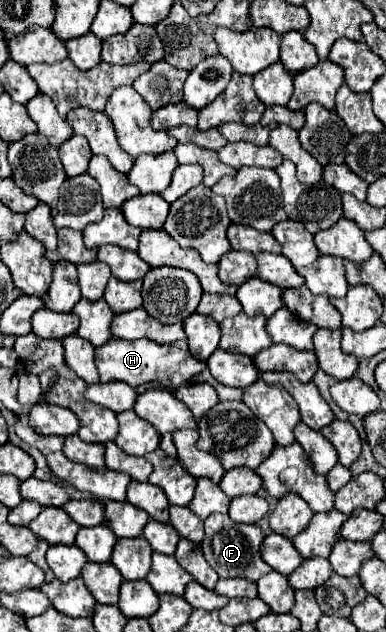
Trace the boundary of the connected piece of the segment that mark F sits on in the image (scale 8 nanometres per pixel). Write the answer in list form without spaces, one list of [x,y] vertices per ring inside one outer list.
[[[210,514],[204,522],[204,530],[206,530],[206,536],[200,546],[202,546],[206,562],[218,572],[218,576],[222,578],[242,576],[256,582],[264,574],[272,572],[272,568],[260,558],[260,544],[264,540],[260,526],[232,522],[228,514]]]

